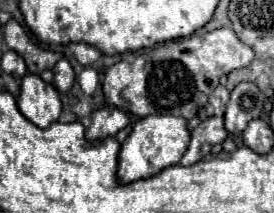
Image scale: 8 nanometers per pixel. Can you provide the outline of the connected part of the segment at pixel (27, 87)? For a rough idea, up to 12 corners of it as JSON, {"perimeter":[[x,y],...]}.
{"perimeter":[[25,74],[21,114],[39,128],[61,116],[53,84]]}

